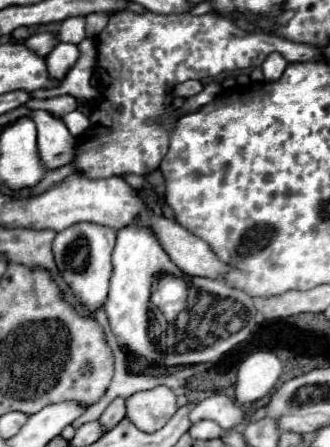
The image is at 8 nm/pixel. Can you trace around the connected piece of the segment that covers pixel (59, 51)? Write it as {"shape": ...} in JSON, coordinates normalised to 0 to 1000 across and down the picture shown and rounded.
{"shape":[[[179,96],[148,123],[142,123],[142,150],[148,150],[148,163],[155,172],[173,172],[173,177],[191,177],[209,154],[233,141],[239,132],[239,105],[221,101],[221,96]]]}

